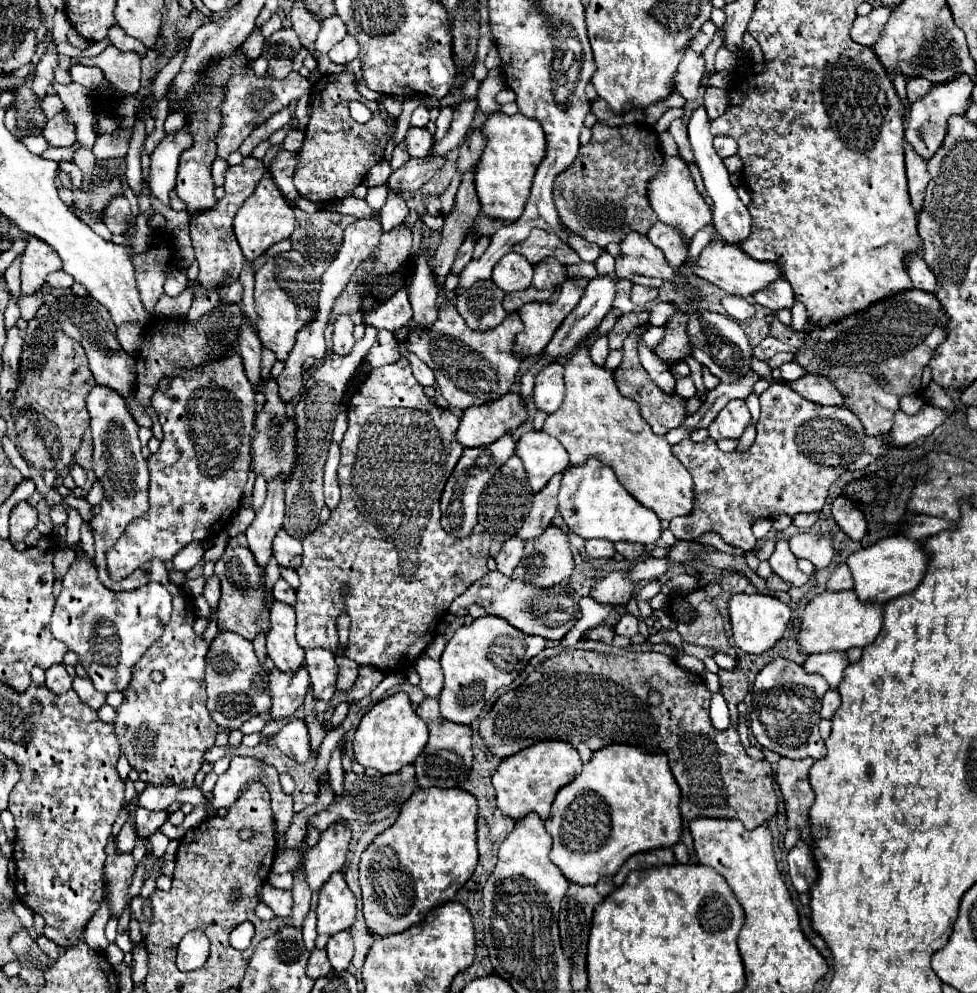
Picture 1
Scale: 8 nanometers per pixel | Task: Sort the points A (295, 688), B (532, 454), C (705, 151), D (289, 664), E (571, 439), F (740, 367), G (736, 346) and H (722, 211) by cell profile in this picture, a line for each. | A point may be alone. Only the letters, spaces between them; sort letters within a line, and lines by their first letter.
A
B
C H
D
E
F G

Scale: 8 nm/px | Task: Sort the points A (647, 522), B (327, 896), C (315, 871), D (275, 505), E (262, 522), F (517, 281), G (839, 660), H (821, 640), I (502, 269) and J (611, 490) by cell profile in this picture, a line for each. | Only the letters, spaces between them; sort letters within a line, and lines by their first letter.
A J
B
C
D E
F I
G
H

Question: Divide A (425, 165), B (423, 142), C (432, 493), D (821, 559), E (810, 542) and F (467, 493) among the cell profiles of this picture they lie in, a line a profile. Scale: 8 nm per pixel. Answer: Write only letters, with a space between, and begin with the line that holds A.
A
B
C
D E
F

